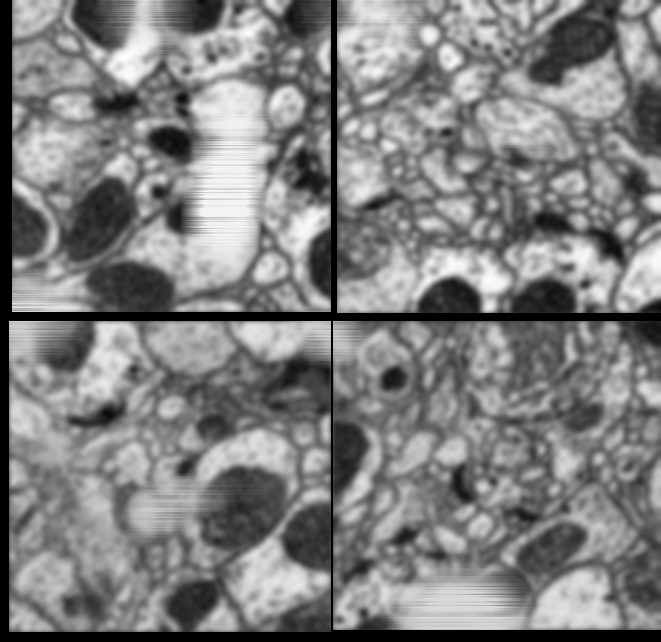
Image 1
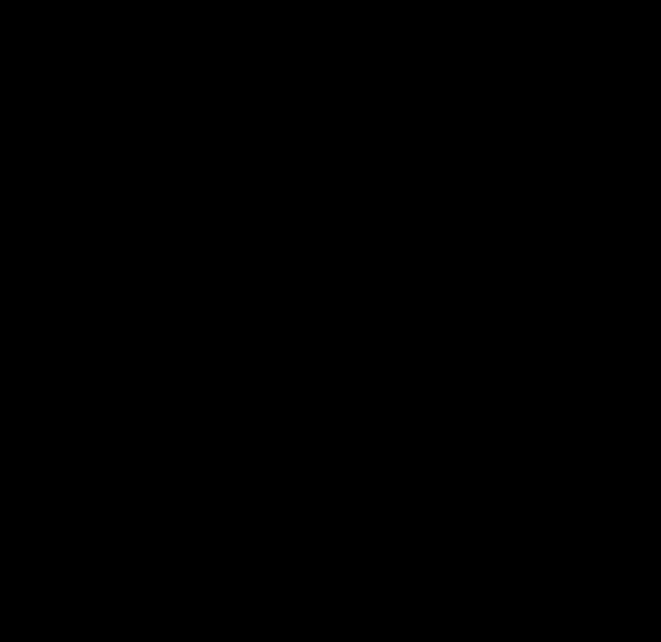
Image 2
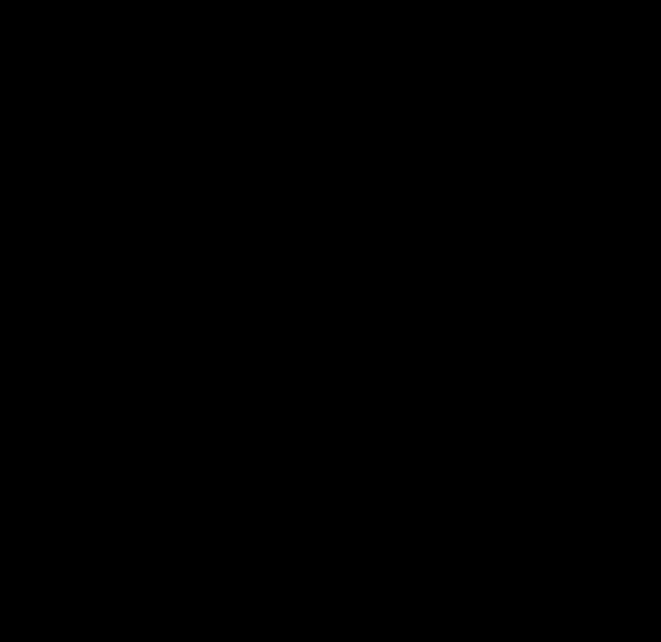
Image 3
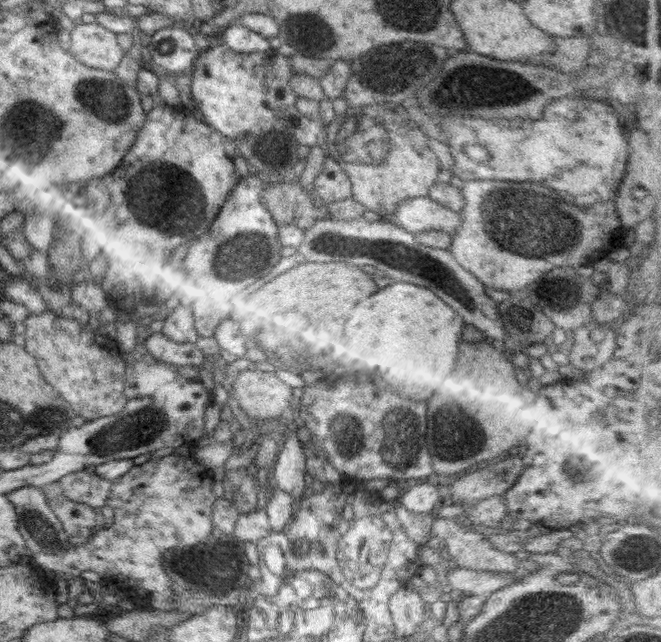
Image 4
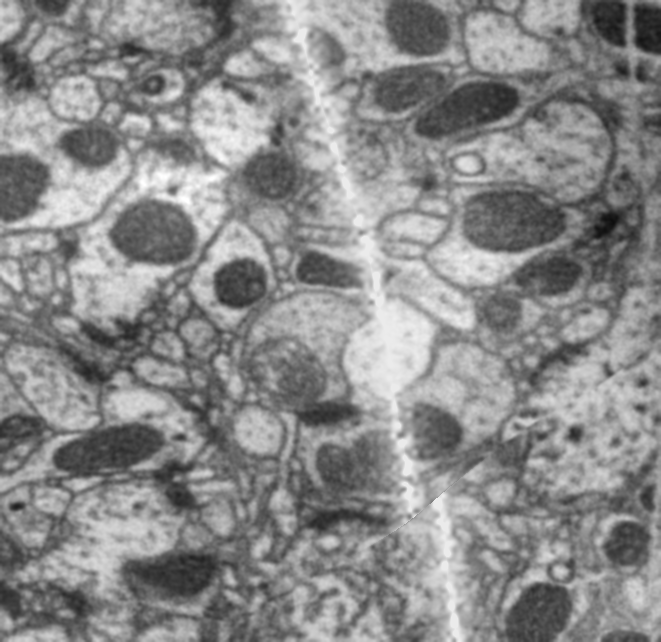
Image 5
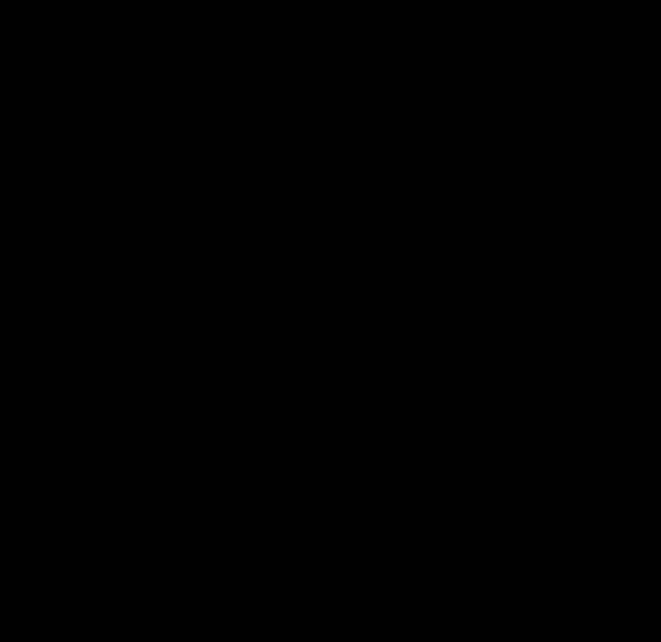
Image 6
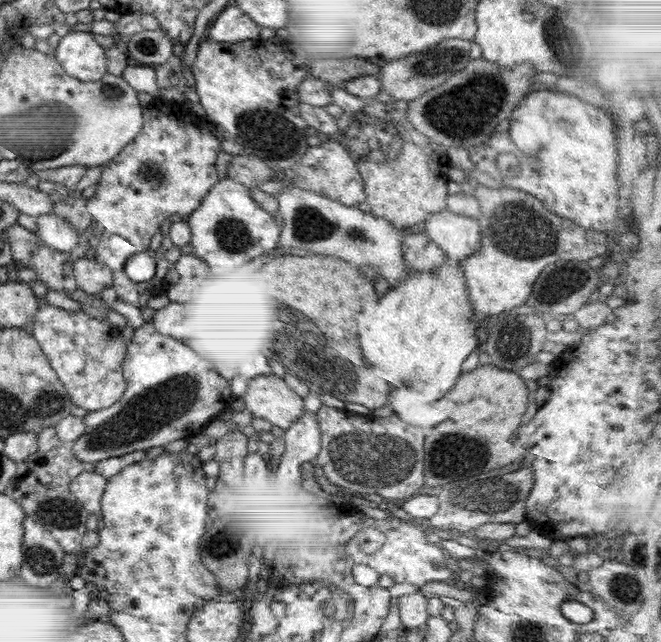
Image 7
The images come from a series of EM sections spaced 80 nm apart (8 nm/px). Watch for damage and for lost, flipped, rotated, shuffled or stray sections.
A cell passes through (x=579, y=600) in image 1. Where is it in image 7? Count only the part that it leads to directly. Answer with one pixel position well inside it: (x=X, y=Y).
(x=415, y=353)

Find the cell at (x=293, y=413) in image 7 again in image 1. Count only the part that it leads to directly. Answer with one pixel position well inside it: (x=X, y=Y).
(x=360, y=179)

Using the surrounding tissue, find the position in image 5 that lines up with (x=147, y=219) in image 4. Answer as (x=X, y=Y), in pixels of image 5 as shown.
(x=135, y=256)

